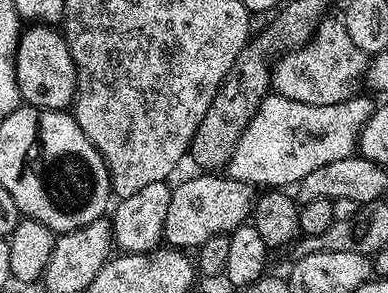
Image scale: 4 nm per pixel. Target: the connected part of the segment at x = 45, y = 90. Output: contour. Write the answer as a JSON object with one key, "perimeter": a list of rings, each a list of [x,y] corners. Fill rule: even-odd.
{"perimeter":[[[28,25],[21,30],[16,46],[16,90],[19,98],[29,107],[41,107],[47,111],[63,111],[71,108],[76,97],[76,66],[70,57],[68,42],[63,34],[52,25]]]}

